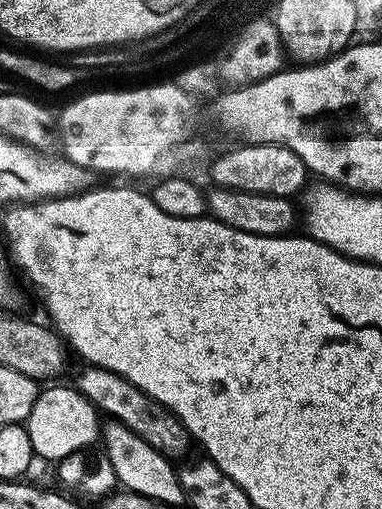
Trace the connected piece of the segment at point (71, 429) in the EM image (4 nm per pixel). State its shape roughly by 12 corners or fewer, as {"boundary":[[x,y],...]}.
{"boundary":[[42,388],[23,424],[50,463],[88,450],[98,410],[72,388]]}

